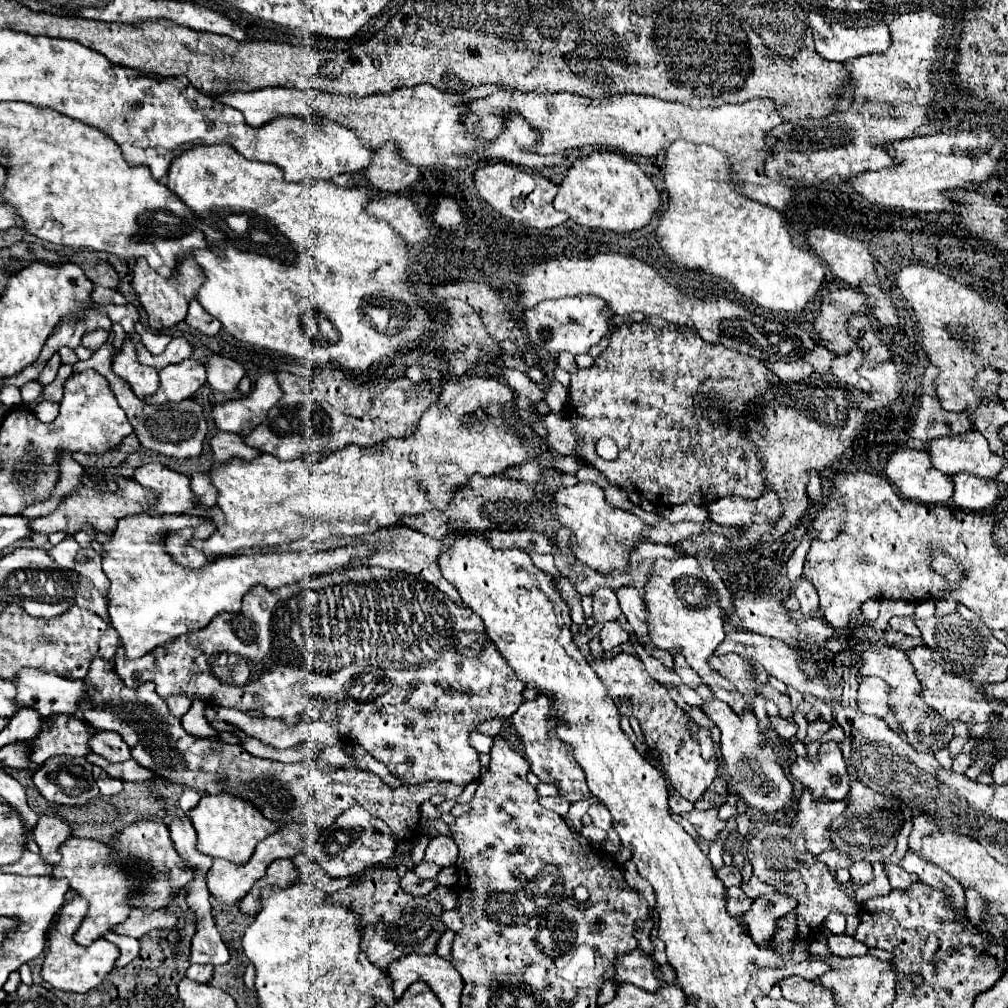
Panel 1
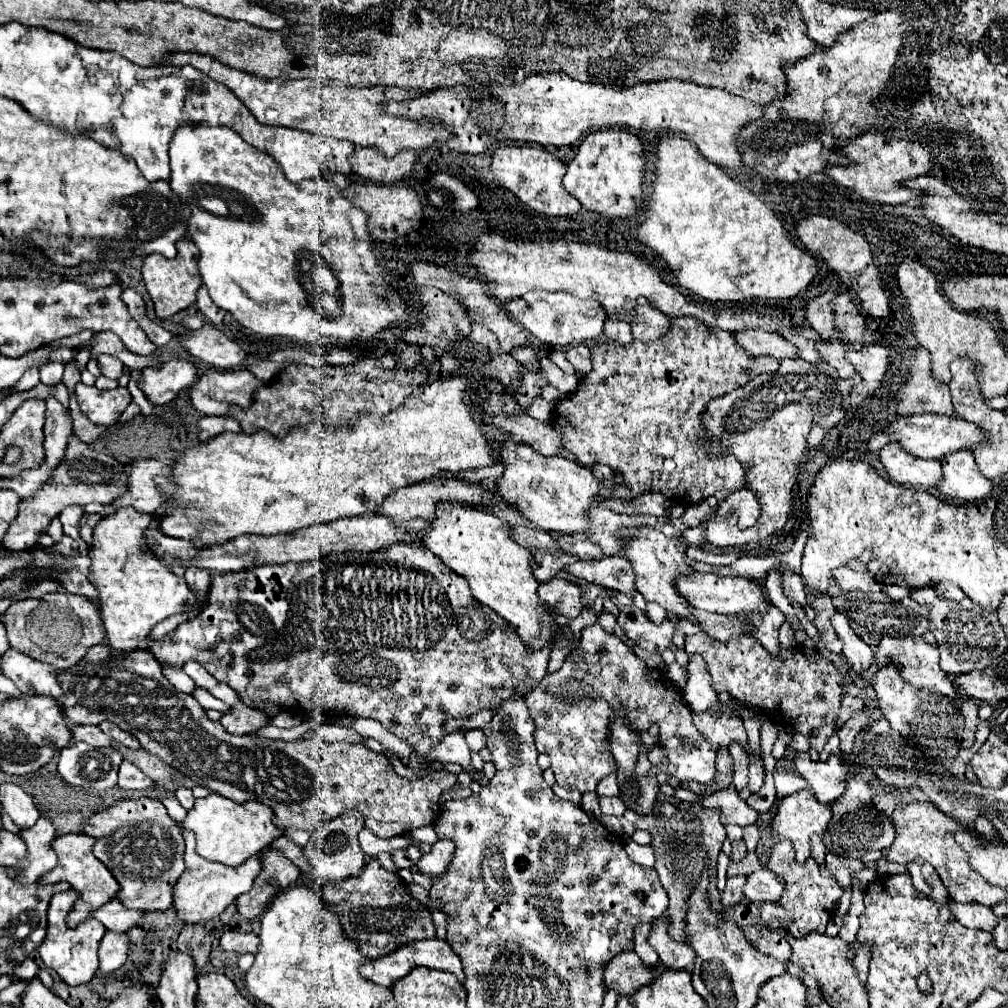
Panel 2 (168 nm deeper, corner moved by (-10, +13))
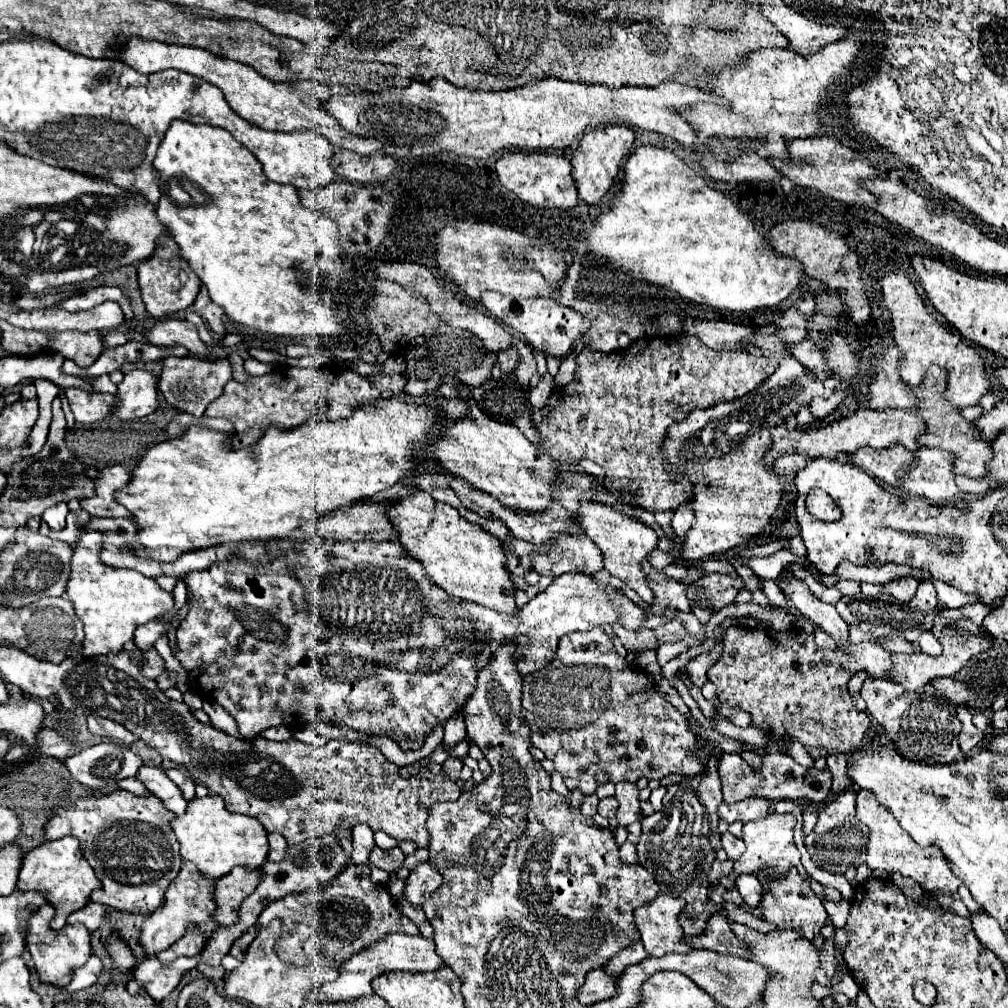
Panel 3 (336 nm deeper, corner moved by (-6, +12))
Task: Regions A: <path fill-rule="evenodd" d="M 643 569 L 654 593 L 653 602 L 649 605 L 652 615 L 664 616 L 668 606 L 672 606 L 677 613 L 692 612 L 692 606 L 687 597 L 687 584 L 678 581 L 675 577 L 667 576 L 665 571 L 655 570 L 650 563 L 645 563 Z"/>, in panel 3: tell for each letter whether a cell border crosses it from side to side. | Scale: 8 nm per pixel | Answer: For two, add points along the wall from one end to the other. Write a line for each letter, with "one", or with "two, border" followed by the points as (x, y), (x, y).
A: one

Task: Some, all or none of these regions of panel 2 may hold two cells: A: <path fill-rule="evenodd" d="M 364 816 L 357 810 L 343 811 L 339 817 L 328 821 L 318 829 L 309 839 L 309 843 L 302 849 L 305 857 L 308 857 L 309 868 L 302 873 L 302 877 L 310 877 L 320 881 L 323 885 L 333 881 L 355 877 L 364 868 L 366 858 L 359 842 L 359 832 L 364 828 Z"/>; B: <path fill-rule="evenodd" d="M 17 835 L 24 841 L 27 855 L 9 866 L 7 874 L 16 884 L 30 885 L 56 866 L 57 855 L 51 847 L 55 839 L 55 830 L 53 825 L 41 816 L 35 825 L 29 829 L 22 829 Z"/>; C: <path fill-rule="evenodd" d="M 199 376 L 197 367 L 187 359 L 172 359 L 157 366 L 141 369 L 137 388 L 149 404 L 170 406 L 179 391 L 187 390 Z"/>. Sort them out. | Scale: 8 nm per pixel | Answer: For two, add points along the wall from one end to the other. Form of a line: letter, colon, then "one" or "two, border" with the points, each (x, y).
A: one
B: one
C: one

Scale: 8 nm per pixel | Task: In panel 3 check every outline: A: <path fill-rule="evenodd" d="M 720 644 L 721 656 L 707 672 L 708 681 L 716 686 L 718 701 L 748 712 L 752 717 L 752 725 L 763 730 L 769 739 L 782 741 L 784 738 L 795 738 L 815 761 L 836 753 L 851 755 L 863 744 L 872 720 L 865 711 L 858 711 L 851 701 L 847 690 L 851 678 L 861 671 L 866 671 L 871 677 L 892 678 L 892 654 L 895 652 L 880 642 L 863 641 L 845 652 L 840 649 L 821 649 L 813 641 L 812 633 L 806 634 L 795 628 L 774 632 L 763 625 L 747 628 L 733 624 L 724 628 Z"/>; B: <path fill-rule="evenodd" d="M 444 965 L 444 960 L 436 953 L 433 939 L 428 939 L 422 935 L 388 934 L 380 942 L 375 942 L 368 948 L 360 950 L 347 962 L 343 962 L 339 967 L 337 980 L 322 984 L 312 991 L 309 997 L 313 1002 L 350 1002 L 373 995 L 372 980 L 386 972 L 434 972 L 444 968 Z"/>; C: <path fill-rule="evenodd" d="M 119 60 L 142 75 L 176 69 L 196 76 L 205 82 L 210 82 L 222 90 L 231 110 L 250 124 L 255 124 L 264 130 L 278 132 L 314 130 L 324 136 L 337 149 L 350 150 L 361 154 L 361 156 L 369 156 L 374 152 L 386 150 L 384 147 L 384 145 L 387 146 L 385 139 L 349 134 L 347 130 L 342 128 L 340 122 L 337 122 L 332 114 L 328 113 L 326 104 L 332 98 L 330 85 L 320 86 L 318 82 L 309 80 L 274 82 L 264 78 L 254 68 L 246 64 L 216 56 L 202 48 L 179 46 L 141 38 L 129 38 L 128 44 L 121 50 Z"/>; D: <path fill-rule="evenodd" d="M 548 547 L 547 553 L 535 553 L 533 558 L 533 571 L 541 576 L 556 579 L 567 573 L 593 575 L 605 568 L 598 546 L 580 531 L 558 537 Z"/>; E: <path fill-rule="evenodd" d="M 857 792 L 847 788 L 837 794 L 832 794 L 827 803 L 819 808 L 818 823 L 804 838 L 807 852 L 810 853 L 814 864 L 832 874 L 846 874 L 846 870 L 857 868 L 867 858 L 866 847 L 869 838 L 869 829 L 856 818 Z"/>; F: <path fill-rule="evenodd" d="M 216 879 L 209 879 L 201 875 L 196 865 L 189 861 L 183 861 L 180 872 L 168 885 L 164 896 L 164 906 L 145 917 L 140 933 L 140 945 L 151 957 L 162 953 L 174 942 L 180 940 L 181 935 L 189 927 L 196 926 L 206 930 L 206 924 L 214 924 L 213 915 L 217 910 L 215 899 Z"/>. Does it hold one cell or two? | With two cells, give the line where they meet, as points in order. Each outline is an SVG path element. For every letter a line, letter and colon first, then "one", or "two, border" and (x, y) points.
A: one
B: one
C: one
D: one
E: one
F: one

